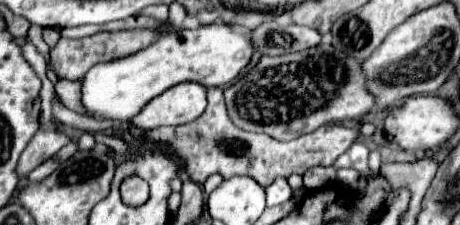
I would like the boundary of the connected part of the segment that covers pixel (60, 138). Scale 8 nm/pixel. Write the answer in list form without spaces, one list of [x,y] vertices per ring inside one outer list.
[[[39,130],[31,138],[31,142],[27,144],[27,148],[23,150],[23,154],[19,158],[17,174],[19,176],[27,176],[41,162],[45,162],[53,154],[57,154],[67,142],[69,142],[69,138],[63,132],[57,132],[57,130]]]

